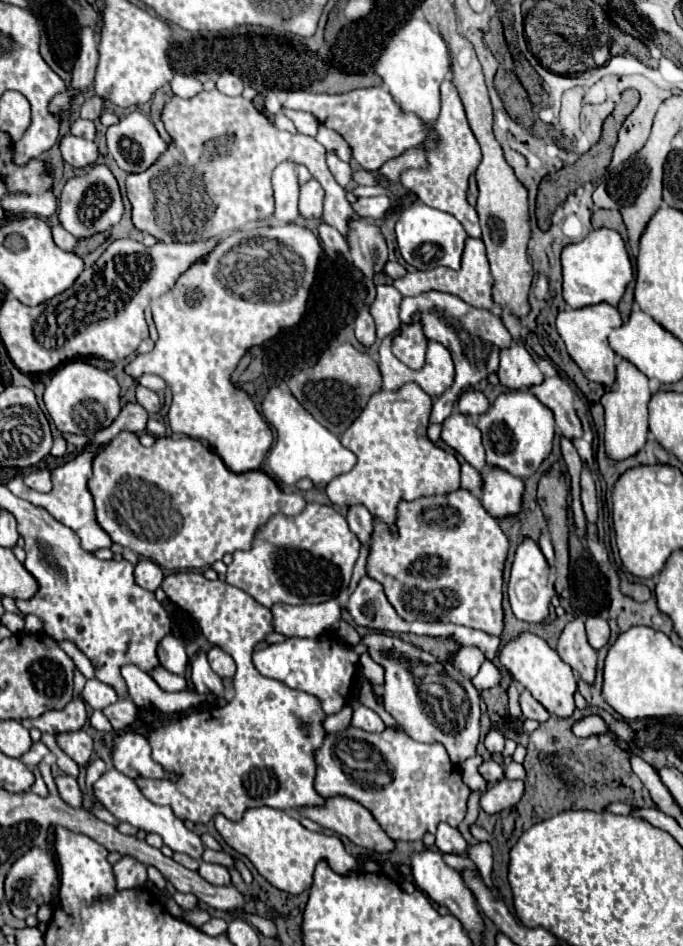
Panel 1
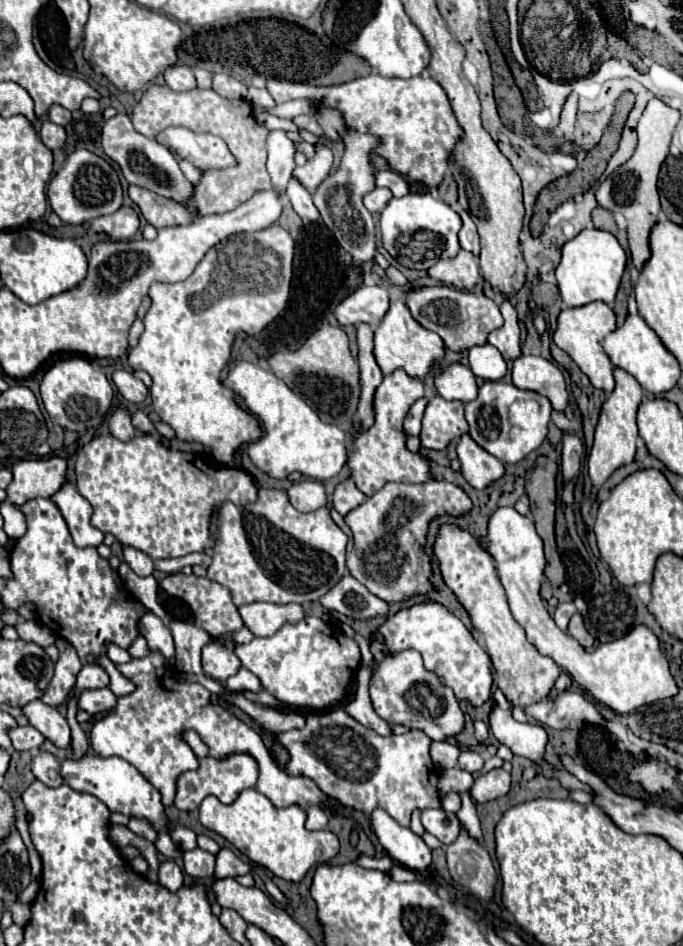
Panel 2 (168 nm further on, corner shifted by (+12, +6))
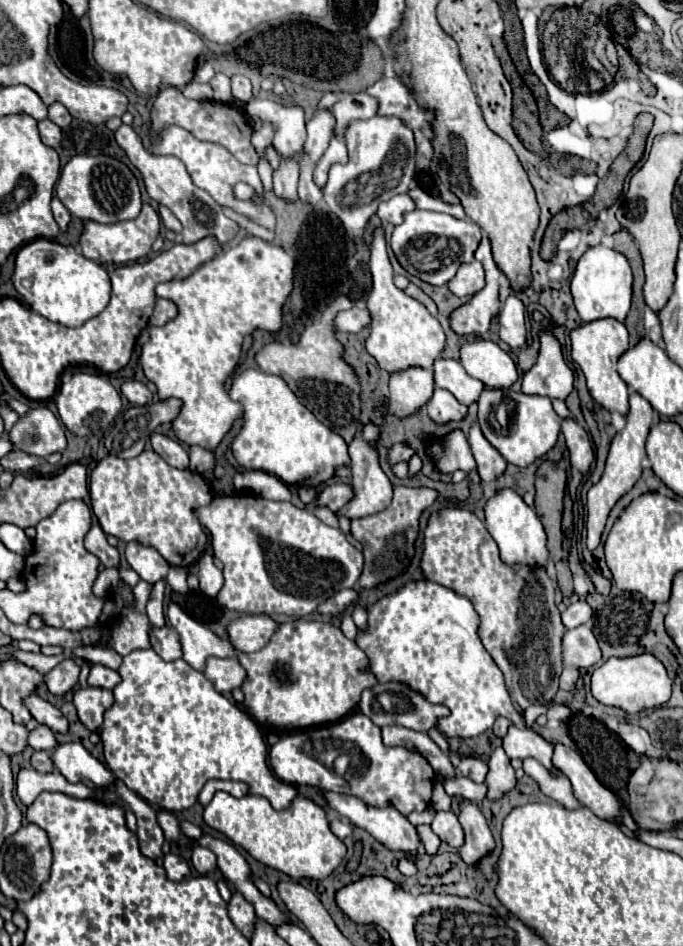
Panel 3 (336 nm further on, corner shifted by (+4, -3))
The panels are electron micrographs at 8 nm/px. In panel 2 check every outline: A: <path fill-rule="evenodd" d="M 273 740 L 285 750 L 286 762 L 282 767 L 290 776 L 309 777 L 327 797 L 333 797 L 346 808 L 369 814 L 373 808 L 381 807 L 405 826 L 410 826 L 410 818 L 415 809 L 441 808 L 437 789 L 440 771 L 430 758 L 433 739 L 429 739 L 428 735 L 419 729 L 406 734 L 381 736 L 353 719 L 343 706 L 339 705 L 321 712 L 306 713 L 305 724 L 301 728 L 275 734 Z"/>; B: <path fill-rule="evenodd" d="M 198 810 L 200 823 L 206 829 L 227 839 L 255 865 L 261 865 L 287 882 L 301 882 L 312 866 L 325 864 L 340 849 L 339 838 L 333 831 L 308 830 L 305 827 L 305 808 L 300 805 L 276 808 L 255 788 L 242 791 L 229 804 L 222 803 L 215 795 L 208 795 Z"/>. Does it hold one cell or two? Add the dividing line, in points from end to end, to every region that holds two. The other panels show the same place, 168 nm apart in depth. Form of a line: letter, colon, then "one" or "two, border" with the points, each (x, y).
A: one
B: one

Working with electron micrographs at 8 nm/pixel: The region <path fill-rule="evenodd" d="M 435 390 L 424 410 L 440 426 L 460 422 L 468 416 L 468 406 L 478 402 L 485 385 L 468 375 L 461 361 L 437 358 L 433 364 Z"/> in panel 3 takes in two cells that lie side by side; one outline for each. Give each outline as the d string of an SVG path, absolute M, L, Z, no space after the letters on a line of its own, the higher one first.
M437 358L433 364L435 387L448 390L464 406L470 406L481 396L485 385L481 380L468 375L461 361Z
M435 387L430 401L424 407L424 410L431 420L440 426L449 422L460 422L468 416L468 408L464 406L448 390Z

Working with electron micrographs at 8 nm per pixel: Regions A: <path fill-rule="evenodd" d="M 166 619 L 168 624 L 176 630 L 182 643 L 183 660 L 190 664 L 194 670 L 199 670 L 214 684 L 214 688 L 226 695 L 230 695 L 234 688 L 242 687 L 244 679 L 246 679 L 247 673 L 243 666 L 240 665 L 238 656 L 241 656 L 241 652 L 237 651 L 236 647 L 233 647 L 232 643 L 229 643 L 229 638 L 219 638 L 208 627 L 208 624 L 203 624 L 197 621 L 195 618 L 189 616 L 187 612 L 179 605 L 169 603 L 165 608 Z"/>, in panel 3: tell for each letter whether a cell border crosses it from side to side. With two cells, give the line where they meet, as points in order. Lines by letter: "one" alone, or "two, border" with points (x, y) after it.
A: two, border (237, 657), (211, 656), (205, 662), (203, 671)

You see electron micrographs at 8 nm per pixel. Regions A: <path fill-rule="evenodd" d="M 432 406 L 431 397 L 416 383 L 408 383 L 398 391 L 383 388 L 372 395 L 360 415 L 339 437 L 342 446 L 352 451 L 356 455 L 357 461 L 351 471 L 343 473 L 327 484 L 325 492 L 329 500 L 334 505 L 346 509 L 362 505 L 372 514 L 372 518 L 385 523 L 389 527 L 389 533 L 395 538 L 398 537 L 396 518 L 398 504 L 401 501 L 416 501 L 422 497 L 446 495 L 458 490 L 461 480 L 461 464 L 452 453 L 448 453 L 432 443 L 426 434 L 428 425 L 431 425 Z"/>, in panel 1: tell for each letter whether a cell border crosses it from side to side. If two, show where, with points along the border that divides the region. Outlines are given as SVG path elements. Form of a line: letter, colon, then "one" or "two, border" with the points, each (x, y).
A: one

